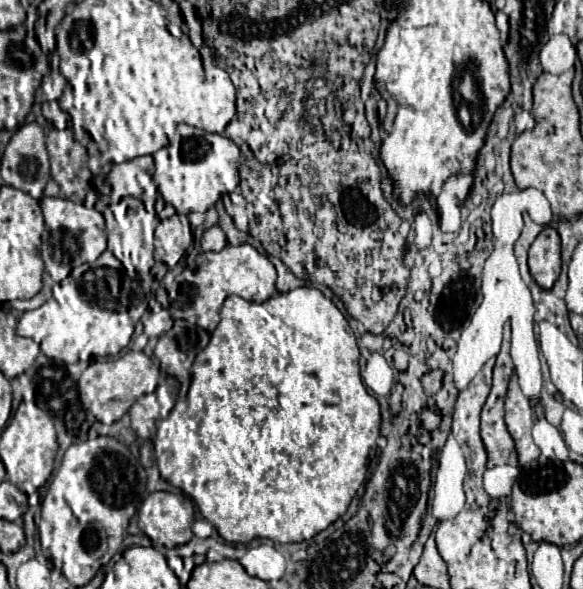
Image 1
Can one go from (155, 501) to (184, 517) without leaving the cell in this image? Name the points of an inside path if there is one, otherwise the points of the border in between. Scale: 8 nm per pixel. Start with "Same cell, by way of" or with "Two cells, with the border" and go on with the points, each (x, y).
Same cell, by way of (165, 499)

